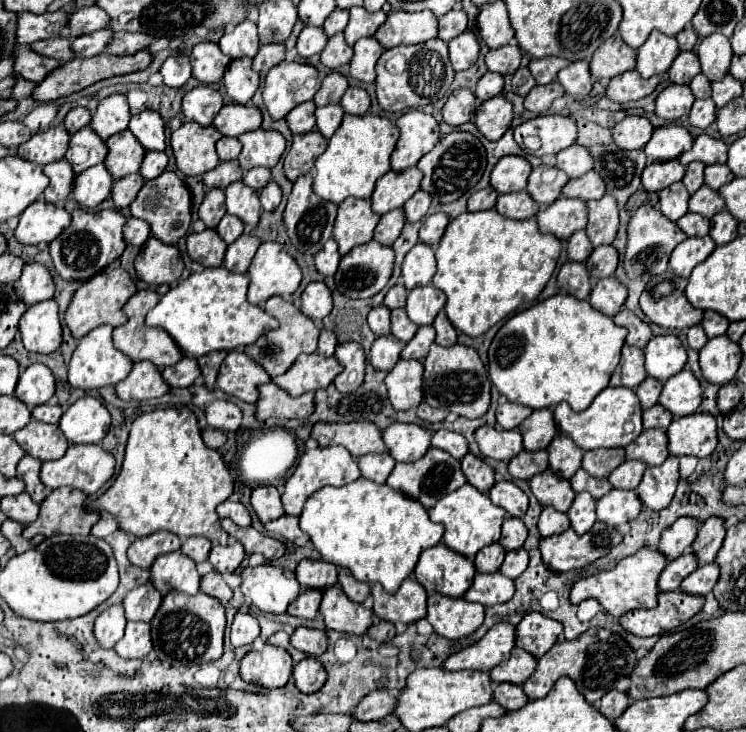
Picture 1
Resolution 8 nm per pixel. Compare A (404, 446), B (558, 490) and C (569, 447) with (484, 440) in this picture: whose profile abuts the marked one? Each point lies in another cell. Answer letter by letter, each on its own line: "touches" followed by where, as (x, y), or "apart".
A: apart
B: apart
C: apart

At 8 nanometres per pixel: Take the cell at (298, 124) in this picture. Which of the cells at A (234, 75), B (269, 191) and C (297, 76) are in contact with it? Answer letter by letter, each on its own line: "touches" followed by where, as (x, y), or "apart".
A: apart
B: apart
C: touches (296, 106)

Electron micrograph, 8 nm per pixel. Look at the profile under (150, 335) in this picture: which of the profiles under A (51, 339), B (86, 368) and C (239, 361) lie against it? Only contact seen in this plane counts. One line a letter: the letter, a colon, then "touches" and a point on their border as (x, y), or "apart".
A: apart
B: touches (118, 348)
C: apart

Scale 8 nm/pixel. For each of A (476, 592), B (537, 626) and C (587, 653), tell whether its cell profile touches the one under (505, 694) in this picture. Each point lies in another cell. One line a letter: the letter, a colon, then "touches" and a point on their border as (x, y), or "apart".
A: apart
B: apart
C: touches (524, 692)

